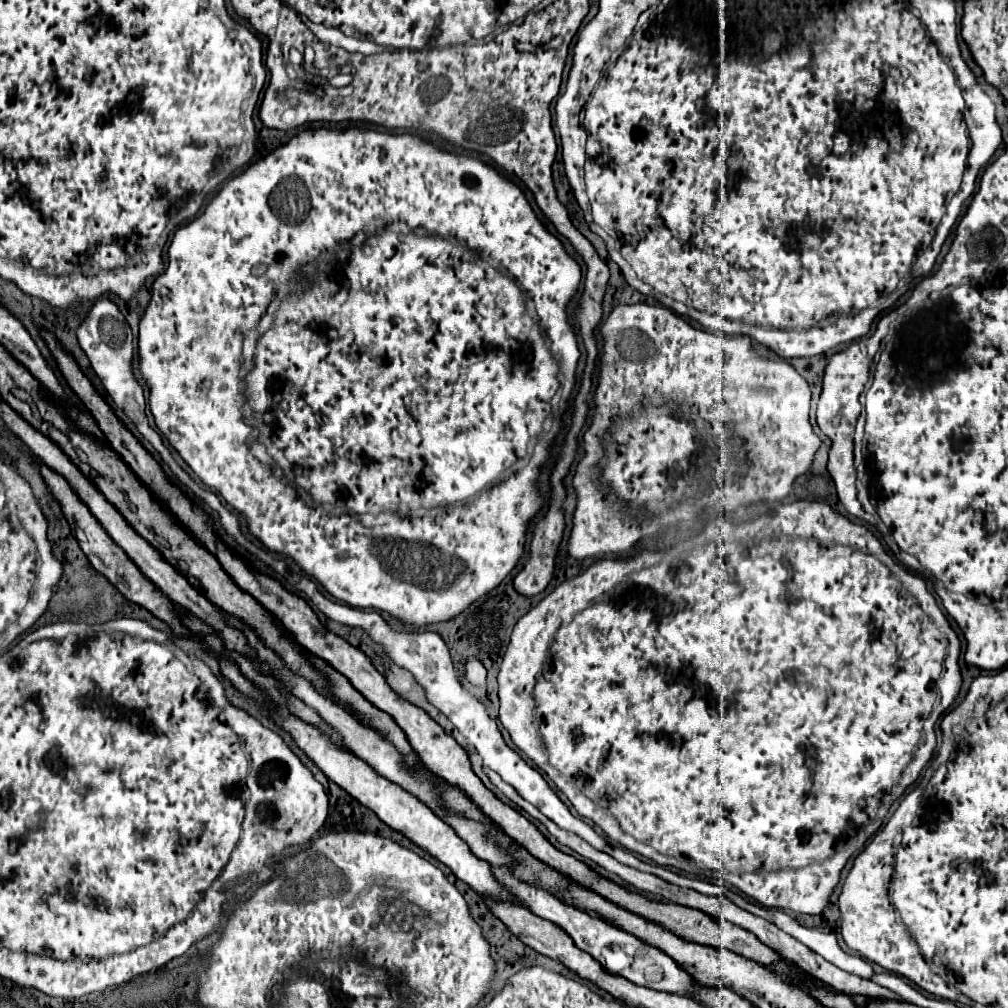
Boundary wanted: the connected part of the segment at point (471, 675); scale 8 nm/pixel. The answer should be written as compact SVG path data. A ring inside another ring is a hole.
M470 657L464 663L464 667L466 667L466 677L468 677L470 683L474 683L474 685L486 685L486 669L484 669L484 665L476 657Z

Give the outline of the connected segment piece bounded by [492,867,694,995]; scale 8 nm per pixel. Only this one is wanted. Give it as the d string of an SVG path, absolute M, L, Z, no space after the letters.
M492 867L492 873L496 875L496 879L500 879L500 883L508 883L508 887L516 891L516 899L520 899L534 915L562 927L574 939L574 943L582 951L590 953L598 963L602 963L602 967L608 973L626 977L636 985L644 985L656 991L668 991L678 995L680 993L690 995L694 991L694 979L684 969L680 969L672 957L664 955L664 951L656 947L648 947L648 943L636 939L634 935L628 935L626 931L620 931L618 927L612 927L602 919L590 917L586 911L576 911L576 907L566 907L566 903L560 903L560 899L552 899L548 891L536 891L536 887L528 887L528 883L520 883L520 879L512 879L512 875L504 871L504 867Z

